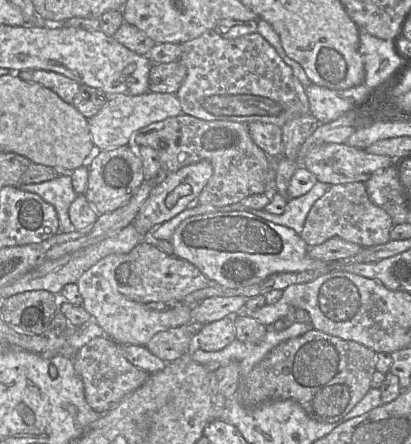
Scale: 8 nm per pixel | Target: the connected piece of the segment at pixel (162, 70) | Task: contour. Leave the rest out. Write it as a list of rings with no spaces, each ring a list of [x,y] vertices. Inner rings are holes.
[[[179,61],[153,64],[149,72],[149,91],[175,94],[186,75],[186,67]]]

